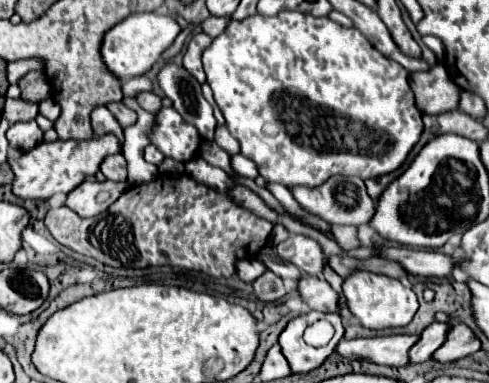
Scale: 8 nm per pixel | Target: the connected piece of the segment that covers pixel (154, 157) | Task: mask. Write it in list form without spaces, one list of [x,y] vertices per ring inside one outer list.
[[[150,144],[150,146],[146,146],[146,150],[144,150],[144,160],[150,162],[150,164],[154,164],[154,166],[160,166],[162,160],[164,160],[164,154],[162,154],[154,144]]]

